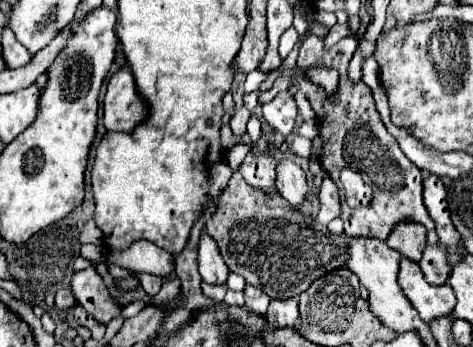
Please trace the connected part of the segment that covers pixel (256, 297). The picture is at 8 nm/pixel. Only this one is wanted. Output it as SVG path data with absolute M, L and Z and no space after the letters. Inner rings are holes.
M247 286L245 288L245 308L249 312L255 312L255 314L261 314L265 316L265 310L267 310L267 304L269 304L269 296L265 296L265 292L253 288L253 286Z

